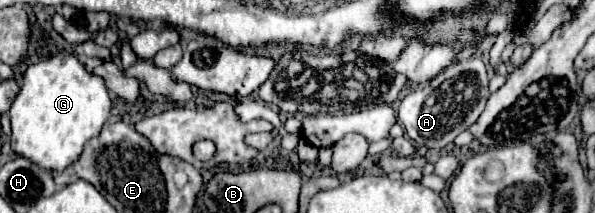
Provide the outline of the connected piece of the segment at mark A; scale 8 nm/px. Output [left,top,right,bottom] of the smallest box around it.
[398,58,490,150]

